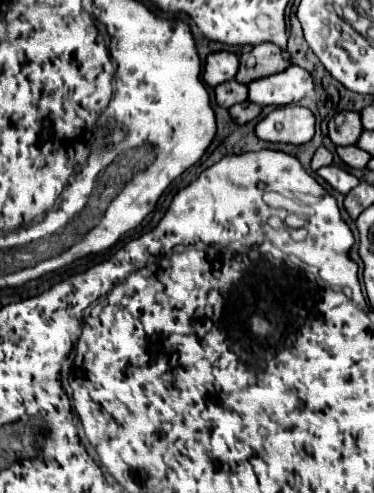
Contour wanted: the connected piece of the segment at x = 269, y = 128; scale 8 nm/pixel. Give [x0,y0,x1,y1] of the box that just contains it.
[256,104,316,144]

